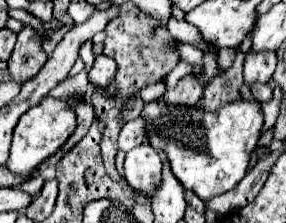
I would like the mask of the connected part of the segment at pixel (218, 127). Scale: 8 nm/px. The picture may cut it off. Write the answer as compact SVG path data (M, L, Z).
M154 100L144 106L142 116L148 120L150 144L154 148L162 146L174 176L184 184L184 188L194 190L200 200L210 200L240 184L264 126L260 102L250 100L226 104L216 112L200 112L196 106L170 108L164 102Z

